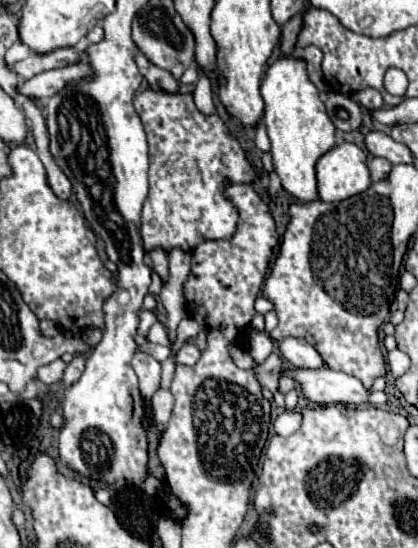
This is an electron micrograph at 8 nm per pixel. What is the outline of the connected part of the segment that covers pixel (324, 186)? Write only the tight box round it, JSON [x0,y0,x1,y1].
[316,143,372,201]

